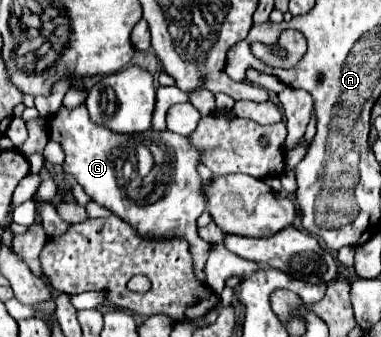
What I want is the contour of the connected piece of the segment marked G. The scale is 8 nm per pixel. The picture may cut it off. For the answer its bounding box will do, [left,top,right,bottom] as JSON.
[47,103,209,283]

